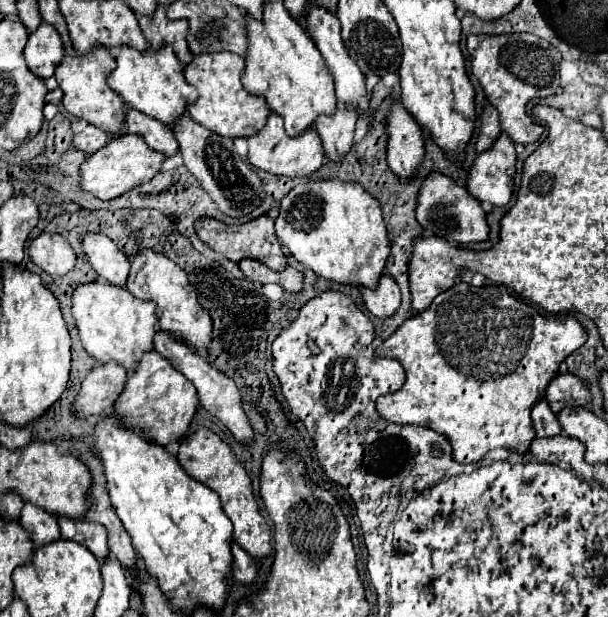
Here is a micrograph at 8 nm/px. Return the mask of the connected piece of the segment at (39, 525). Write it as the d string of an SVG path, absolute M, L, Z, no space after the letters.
M24 501L22 513L20 513L20 523L26 527L26 531L30 531L30 539L34 539L36 547L60 537L56 517L30 501Z

